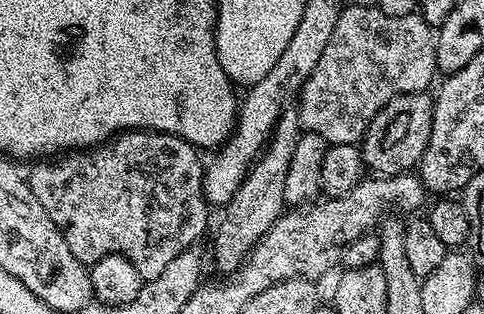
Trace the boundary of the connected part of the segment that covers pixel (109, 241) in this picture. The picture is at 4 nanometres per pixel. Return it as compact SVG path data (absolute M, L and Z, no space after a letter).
M122 131L121 134L114 135L109 142L96 147L71 151L48 161L34 162L37 164L27 171L27 178L31 193L39 197L39 205L43 205L47 217L51 217L51 221L55 221L55 225L64 230L67 249L75 253L80 263L92 265L108 255L122 255L127 257L127 261L131 261L131 265L135 265L135 269L139 269L142 280L154 279L159 277L159 273L163 273L163 269L167 269L167 265L171 265L171 261L175 261L175 257L179 257L179 253L190 250L196 244L193 242L209 227L211 204L205 198L205 167L197 155L200 155L198 148L177 135L165 135L161 131Z

